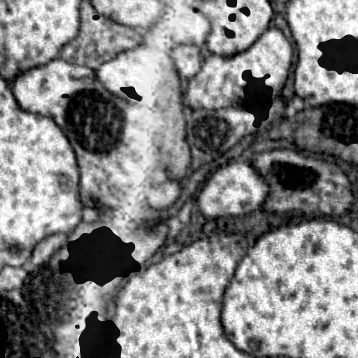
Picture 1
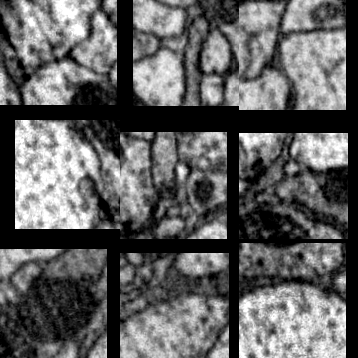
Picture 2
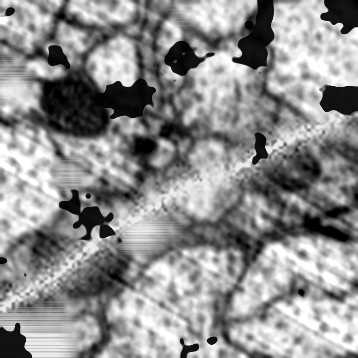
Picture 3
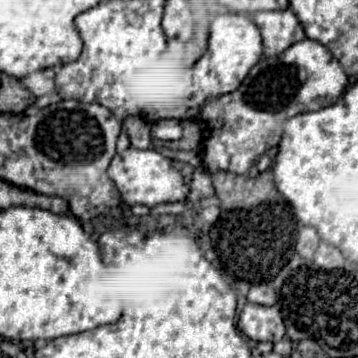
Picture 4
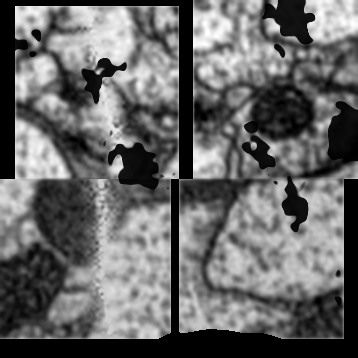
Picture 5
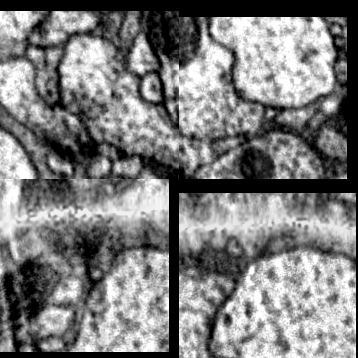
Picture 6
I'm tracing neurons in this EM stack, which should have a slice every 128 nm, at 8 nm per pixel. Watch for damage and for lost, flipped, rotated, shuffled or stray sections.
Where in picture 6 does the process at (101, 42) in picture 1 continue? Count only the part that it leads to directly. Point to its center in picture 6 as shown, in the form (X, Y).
(47, 60)

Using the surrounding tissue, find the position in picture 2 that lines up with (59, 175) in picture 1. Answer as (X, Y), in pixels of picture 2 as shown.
(83, 180)

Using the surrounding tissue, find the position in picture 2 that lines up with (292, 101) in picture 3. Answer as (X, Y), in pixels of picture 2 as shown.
(301, 153)

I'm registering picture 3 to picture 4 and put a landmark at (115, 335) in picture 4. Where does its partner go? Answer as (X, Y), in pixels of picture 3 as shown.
(218, 352)

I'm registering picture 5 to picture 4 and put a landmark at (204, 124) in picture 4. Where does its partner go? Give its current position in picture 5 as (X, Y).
(150, 113)

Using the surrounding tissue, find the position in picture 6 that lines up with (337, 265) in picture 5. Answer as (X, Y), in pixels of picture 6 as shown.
(342, 348)

